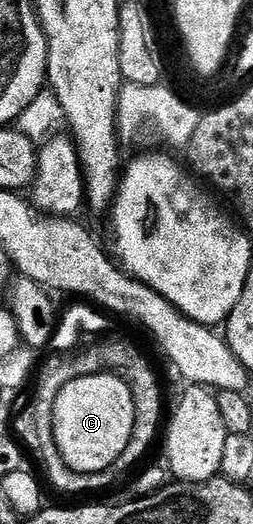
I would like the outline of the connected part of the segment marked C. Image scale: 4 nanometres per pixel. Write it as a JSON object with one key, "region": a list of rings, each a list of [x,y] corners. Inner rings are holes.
{"region":[[[79,375],[74,381],[70,381],[70,385],[60,390],[58,401],[54,401],[54,441],[58,445],[58,453],[62,453],[62,461],[66,461],[66,465],[70,465],[70,469],[74,469],[80,475],[100,475],[106,469],[110,469],[110,465],[114,465],[118,457],[122,457],[129,450],[130,437],[133,433],[134,397],[130,397],[130,389],[126,381],[122,381],[116,375]]]}

